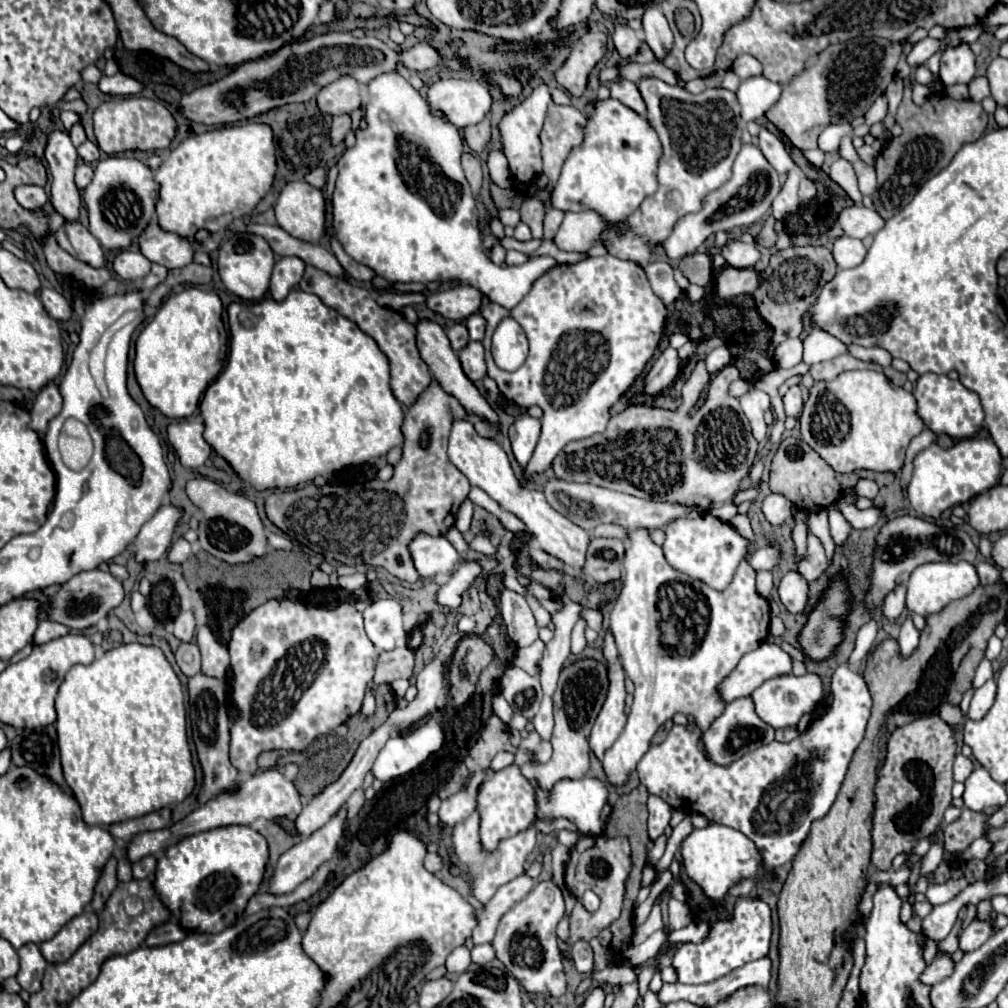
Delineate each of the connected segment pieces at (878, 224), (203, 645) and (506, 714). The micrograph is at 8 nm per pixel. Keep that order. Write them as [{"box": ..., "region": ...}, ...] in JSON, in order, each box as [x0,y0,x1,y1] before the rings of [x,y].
[{"box":[838,206,884,240],"region":[[[852,206],[842,210],[838,222],[846,236],[860,238],[860,240],[868,234],[876,234],[884,226],[882,216],[876,210],[866,206]]]},{"box":[198,632,228,678],"region":[[[198,632],[198,646],[202,652],[202,674],[210,678],[226,678],[228,672],[228,654],[224,646],[216,642],[212,632]]]},{"box":[492,692,512,722],"region":[[[494,692],[494,696],[492,696],[492,710],[494,710],[494,714],[502,720],[502,722],[510,722],[510,718],[512,718],[512,708],[508,706],[508,702],[504,700],[504,696],[500,696],[500,692]]]}]

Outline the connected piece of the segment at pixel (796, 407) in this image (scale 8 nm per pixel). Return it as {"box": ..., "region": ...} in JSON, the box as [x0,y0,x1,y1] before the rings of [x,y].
{"box":[784,386,802,418],"region":[[[792,386],[784,394],[784,410],[786,410],[786,416],[794,416],[794,418],[800,416],[800,410],[802,410],[802,392],[800,392],[798,386]]]}

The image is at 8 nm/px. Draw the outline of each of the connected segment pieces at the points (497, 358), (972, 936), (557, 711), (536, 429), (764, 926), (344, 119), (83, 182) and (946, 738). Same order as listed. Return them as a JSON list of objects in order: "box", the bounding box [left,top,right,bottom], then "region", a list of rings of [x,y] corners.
[{"box":[492,318,528,370],"region":[[[504,318],[492,336],[492,356],[498,368],[518,370],[528,356],[528,340],[514,318]]]},{"box":[958,922,992,952],"region":[[[972,922],[968,928],[962,930],[960,938],[958,938],[958,948],[962,952],[972,952],[976,948],[980,948],[992,934],[992,926],[990,922]]]},{"box":[522,658,608,788],"region":[[[582,658],[562,668],[558,676],[558,686],[552,696],[554,702],[554,730],[552,730],[552,758],[546,764],[524,764],[522,772],[532,780],[538,780],[540,788],[552,788],[560,778],[584,778],[590,768],[590,728],[606,700],[608,694],[608,666],[604,662]]]},{"box":[508,414,540,468],"region":[[[524,414],[510,426],[508,436],[510,436],[510,444],[512,444],[512,454],[514,454],[516,462],[524,468],[536,448],[536,442],[540,436],[540,420]]]},{"box":[672,898,772,984],"region":[[[738,898],[734,904],[734,912],[728,920],[718,920],[710,926],[710,932],[704,942],[692,944],[684,942],[674,950],[672,966],[676,970],[680,984],[708,984],[714,982],[728,972],[744,966],[746,962],[758,960],[768,954],[772,936],[772,912],[770,906],[762,900]]]},{"box":[330,116,350,144],"region":[[[336,116],[334,122],[332,122],[332,128],[330,128],[330,138],[334,144],[342,142],[344,136],[348,134],[350,130],[350,116]]]},{"box":[74,162,94,190],"region":[[[80,162],[80,164],[76,166],[76,178],[74,178],[76,186],[78,186],[80,190],[84,190],[84,188],[88,186],[88,182],[92,180],[92,174],[94,174],[94,168],[92,168],[90,164],[86,164],[86,162]]]},{"box":[872,716,956,870],"region":[[[940,716],[918,718],[906,726],[896,728],[888,738],[886,764],[878,772],[874,786],[874,814],[872,814],[872,866],[890,870],[892,860],[908,852],[922,838],[936,832],[944,810],[952,802],[952,762],[956,742],[952,728]]]}]

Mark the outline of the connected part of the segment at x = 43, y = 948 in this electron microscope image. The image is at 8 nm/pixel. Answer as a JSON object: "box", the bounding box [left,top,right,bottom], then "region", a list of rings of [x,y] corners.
{"box":[38,908,98,964],"region":[[[86,908],[82,914],[74,916],[68,924],[64,924],[52,940],[42,942],[38,948],[46,962],[60,964],[66,962],[96,930],[98,930],[96,912],[92,908]]]}

